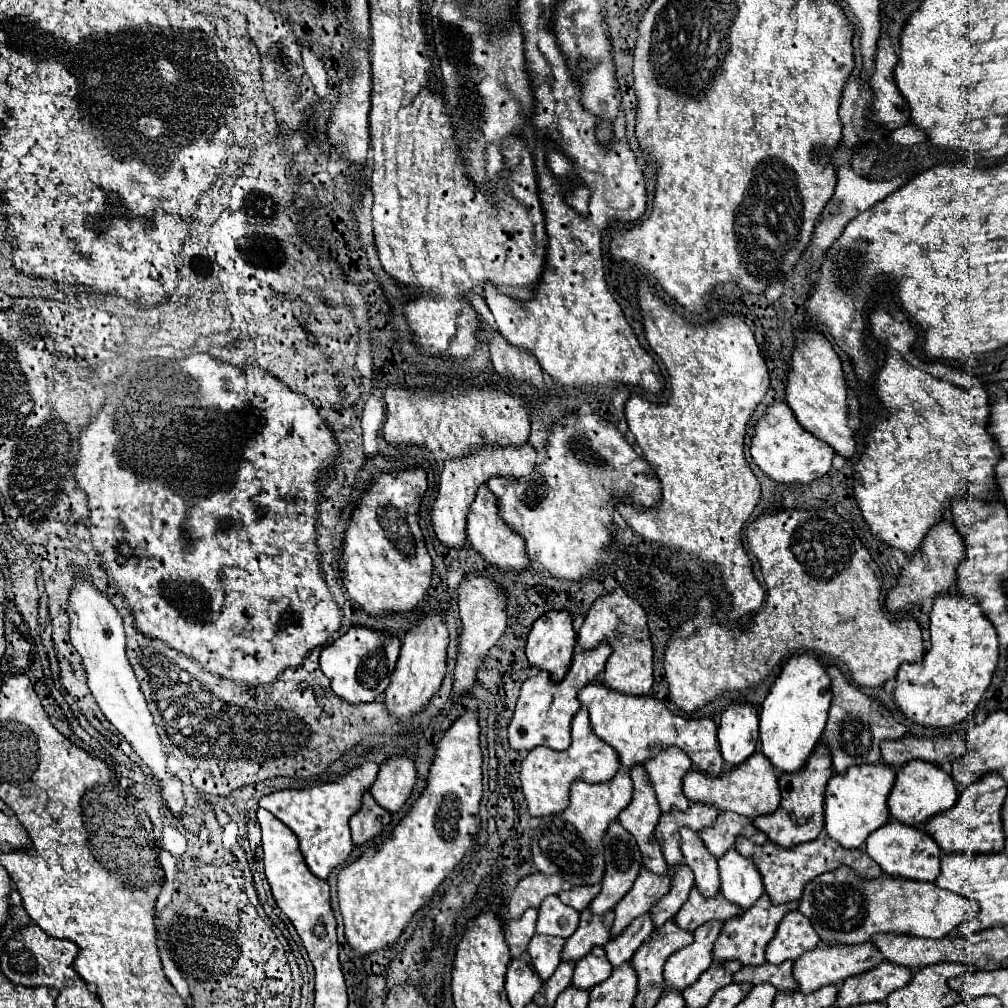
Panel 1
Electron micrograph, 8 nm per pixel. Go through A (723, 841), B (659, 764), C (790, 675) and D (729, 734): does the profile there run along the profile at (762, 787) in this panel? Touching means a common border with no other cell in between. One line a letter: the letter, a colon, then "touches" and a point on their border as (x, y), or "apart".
A: touches (737, 813)
B: touches (682, 786)
C: touches (768, 761)
D: touches (743, 761)

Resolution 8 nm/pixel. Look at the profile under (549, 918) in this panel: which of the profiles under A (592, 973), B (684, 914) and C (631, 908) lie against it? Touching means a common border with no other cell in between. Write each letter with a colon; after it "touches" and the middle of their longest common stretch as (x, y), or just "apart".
A: apart
B: apart
C: apart

